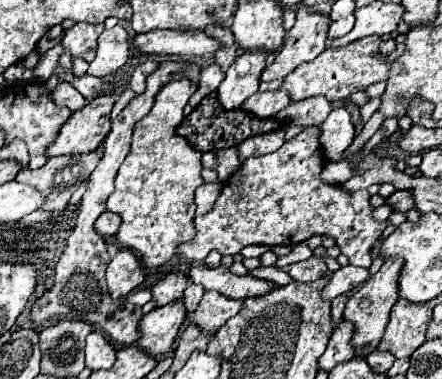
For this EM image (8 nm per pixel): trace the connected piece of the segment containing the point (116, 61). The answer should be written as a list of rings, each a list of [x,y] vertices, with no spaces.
[[[118,24],[110,30],[104,30],[98,38],[96,58],[90,62],[88,74],[106,76],[122,68],[130,58],[130,38],[128,32]]]

